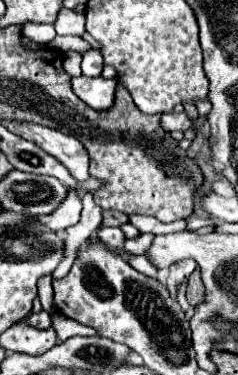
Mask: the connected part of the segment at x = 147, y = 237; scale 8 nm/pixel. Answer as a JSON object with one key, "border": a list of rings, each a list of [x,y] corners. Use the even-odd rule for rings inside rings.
{"border":[[[140,234],[136,240],[126,240],[126,252],[130,254],[146,254],[150,242],[152,242],[152,234]]]}

